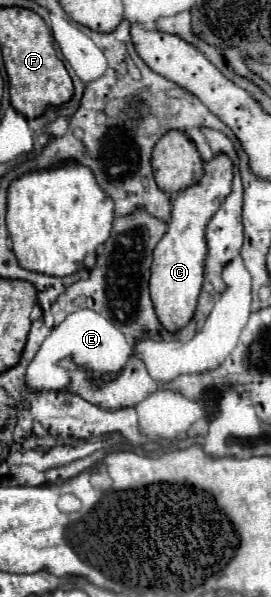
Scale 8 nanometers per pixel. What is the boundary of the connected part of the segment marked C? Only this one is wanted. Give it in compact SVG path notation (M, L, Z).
M218 153L216 157L204 163L202 179L176 193L172 201L172 219L168 223L168 231L154 249L152 277L150 277L150 295L156 307L156 315L168 331L182 329L196 311L198 293L204 281L204 255L206 255L204 229L210 217L220 207L220 203L224 201L224 197L230 193L232 179L234 179L232 159L226 153Z

